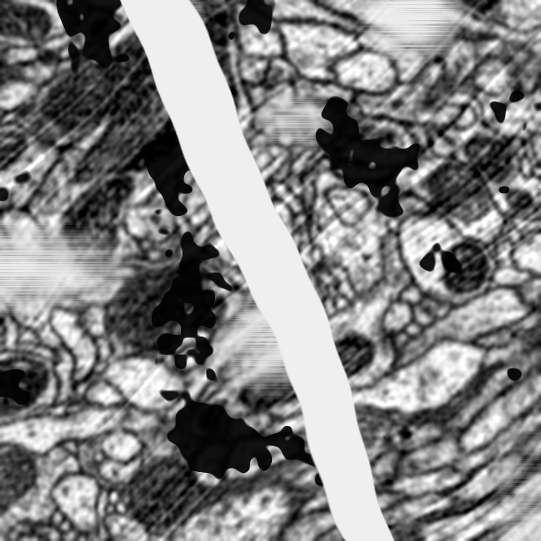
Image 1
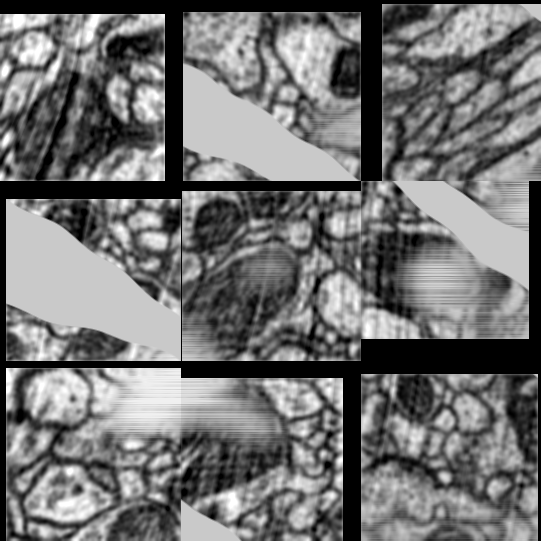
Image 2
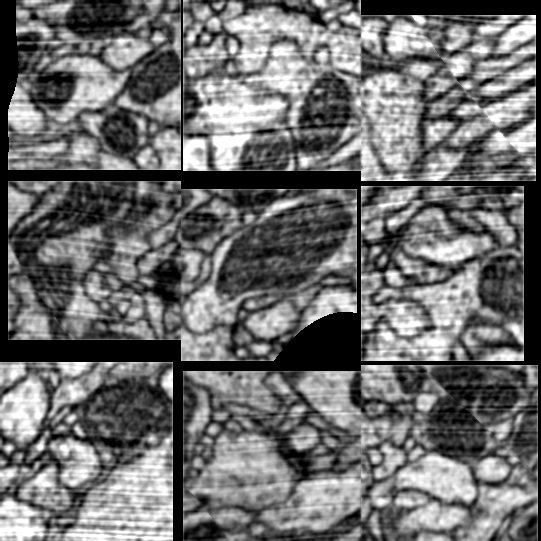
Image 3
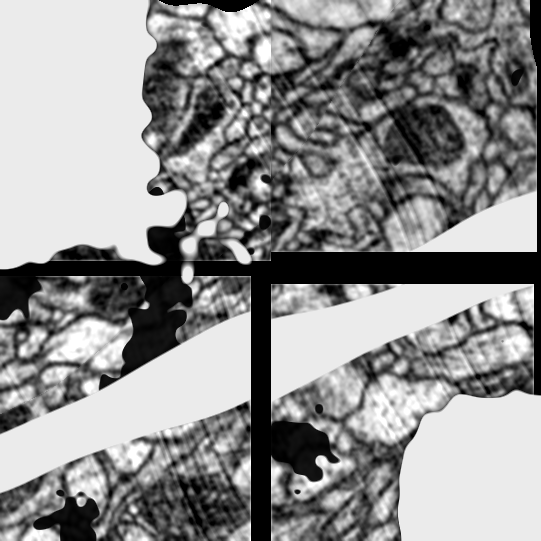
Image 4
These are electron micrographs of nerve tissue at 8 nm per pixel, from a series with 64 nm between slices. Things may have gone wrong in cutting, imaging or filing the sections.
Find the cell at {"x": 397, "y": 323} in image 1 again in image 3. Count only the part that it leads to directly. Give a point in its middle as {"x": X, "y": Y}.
{"x": 301, "y": 440}

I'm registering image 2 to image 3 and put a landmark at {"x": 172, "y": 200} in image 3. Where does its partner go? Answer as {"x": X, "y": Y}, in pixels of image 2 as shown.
{"x": 324, "y": 449}

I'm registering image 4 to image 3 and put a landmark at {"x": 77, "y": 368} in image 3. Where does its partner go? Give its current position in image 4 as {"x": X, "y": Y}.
{"x": 134, "y": 462}

